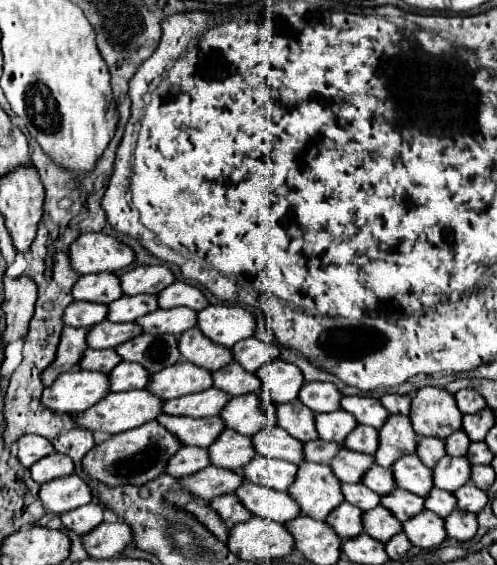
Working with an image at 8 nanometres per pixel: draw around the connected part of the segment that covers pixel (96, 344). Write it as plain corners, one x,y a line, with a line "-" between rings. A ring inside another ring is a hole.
105,319
87,331
87,345
91,349
115,349
123,341
137,335
141,335
137,323
111,323

